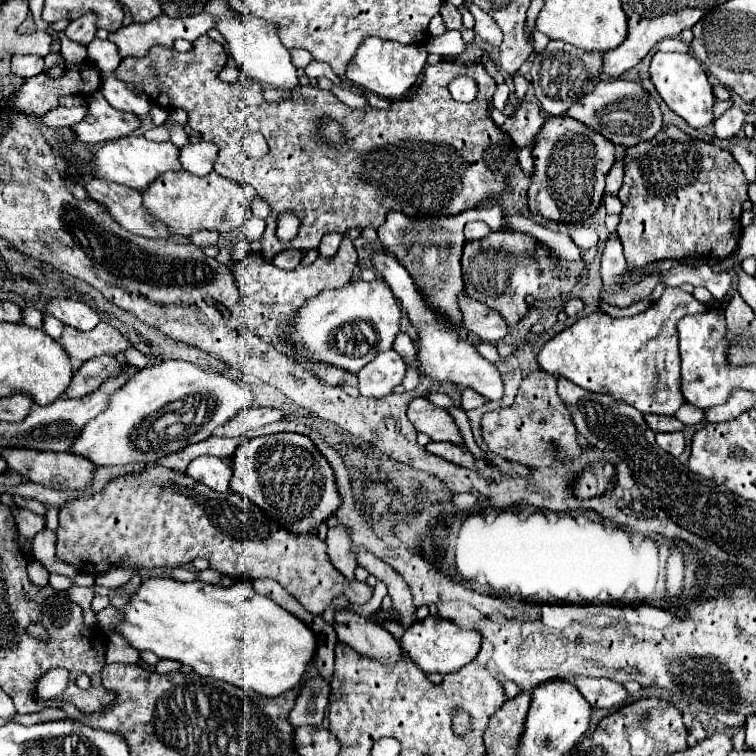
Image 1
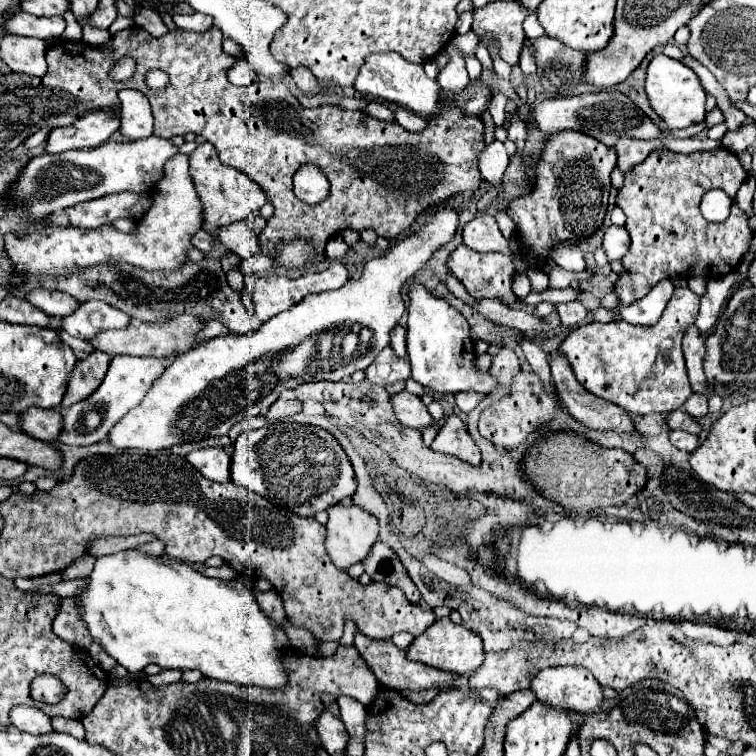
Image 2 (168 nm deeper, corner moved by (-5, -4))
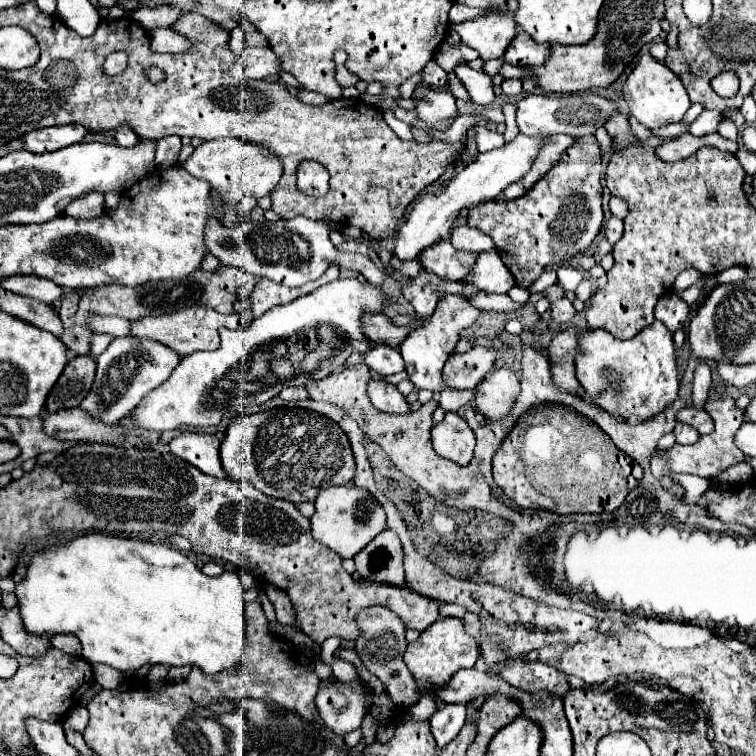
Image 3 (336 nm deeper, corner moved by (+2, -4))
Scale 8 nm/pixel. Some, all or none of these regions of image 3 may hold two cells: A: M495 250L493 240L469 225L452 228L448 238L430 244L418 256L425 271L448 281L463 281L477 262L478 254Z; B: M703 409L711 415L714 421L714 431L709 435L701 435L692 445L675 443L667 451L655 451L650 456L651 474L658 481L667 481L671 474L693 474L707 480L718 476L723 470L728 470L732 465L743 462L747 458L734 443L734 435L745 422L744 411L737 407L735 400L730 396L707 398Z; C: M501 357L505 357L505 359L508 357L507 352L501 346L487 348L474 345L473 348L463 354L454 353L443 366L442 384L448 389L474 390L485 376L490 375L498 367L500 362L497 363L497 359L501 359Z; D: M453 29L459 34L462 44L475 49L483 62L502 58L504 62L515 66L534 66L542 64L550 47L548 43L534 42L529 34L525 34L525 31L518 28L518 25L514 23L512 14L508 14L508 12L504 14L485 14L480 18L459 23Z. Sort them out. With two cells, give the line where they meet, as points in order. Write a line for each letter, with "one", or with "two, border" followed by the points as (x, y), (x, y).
A: two, border (449, 237), (449, 242), (456, 249), (477, 254)
B: one
C: one
D: two, border (520, 30), (509, 41), (502, 57)

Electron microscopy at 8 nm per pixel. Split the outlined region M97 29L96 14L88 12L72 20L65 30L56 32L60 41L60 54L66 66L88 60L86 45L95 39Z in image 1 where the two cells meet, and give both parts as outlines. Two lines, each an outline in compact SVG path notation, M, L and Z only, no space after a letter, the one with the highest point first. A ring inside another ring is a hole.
M88 12L77 19L72 20L64 30L67 38L71 42L79 43L80 46L86 46L92 39L95 39L98 26L96 26L96 14Z
M59 30L56 33L60 41L60 54L66 66L78 65L78 63L88 60L86 46L71 42L67 38L67 34L64 34L64 30Z

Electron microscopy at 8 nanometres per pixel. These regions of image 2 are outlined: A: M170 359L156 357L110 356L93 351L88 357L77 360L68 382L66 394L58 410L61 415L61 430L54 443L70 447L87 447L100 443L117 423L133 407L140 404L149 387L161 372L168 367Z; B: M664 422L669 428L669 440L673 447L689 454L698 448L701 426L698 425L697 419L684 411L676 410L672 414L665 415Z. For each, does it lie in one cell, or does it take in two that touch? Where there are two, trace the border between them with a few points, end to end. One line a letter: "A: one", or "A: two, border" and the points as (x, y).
A: two, border (112, 356), (101, 382), (90, 394), (69, 406), (61, 406)
B: two, border (669, 432), (677, 429), (685, 430), (697, 436)

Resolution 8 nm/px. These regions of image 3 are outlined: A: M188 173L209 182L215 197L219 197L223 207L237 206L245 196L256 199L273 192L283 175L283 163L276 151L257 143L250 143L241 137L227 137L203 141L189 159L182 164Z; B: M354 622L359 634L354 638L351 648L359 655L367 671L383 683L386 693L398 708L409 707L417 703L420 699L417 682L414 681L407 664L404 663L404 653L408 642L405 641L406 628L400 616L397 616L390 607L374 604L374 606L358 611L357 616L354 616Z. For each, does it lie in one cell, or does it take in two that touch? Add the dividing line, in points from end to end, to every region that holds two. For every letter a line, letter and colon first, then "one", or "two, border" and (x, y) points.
A: one
B: one

